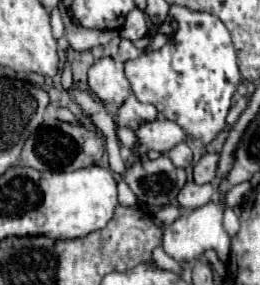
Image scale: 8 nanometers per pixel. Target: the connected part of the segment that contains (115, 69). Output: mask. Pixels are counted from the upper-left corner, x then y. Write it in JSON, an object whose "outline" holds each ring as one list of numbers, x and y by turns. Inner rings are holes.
{"outline":[[103,57,91,65,89,89,111,107,119,107,131,95,125,71,111,57]]}

